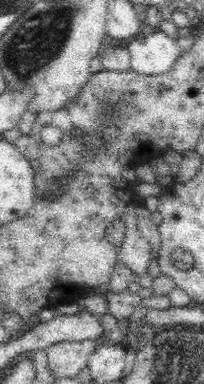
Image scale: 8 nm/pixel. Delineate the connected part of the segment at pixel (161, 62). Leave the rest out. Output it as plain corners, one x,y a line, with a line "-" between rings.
160,30
149,36
139,34
127,44
132,70
143,75
159,75
168,72
183,54
176,40

